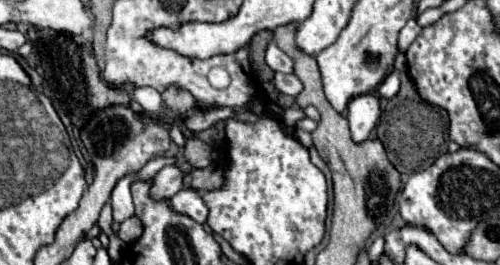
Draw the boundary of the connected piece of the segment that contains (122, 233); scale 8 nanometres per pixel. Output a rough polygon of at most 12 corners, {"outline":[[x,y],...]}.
{"outline":[[136,215],[120,223],[118,237],[134,243],[142,235]]}

